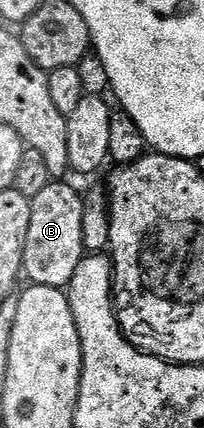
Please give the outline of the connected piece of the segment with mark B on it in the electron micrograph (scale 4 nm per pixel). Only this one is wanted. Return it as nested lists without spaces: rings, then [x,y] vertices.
[[[52,182],[31,200],[29,210],[29,230],[25,233],[25,254],[23,255],[23,276],[31,279],[36,289],[63,290],[69,282],[73,282],[73,273],[81,266],[84,258],[85,238],[81,238],[81,210],[83,198],[80,189],[75,189],[67,182]]]

